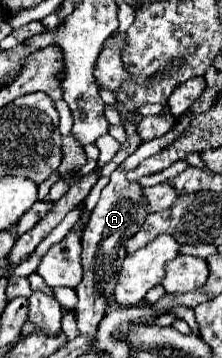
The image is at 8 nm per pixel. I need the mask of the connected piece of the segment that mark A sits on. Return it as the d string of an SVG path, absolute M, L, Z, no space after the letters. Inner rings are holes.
M188 111L174 127L170 133L162 135L160 139L152 139L148 143L142 143L128 159L122 161L122 165L110 175L110 183L102 189L100 201L92 211L92 217L88 221L88 225L84 227L82 233L82 267L84 267L84 279L80 281L80 285L76 287L78 293L78 305L76 305L76 313L78 313L78 329L80 333L96 333L98 323L102 321L102 317L106 315L106 307L114 295L114 287L118 285L118 271L122 269L122 259L126 257L126 251L122 249L122 245L134 235L138 233L138 227L142 227L142 223L146 221L146 199L142 195L142 185L140 183L128 183L126 173L134 167L138 167L144 159L148 159L150 155L166 149L192 121L194 113Z

